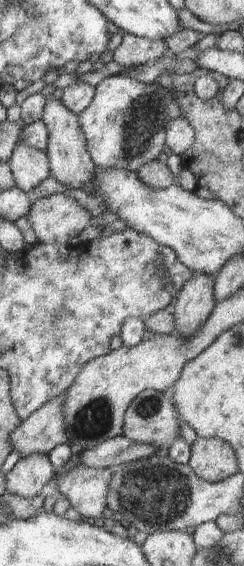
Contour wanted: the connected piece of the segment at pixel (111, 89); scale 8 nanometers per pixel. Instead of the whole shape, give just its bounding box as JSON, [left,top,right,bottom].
[78,75,183,173]

